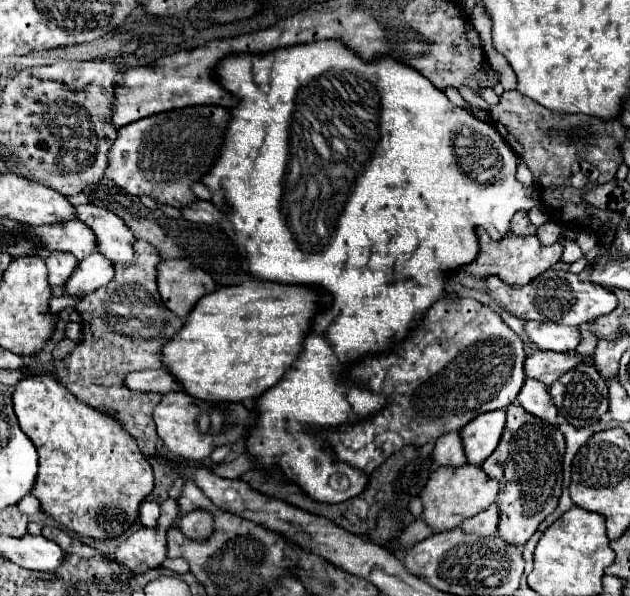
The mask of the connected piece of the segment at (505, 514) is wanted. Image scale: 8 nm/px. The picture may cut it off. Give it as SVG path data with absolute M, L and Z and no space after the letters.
M517 404L507 406L505 434L501 436L497 450L485 464L481 464L481 468L501 484L497 494L497 504L501 510L497 534L505 538L505 542L523 546L533 536L541 520L555 510L563 484L563 454L565 438L557 426L541 422L541 418L525 412Z

